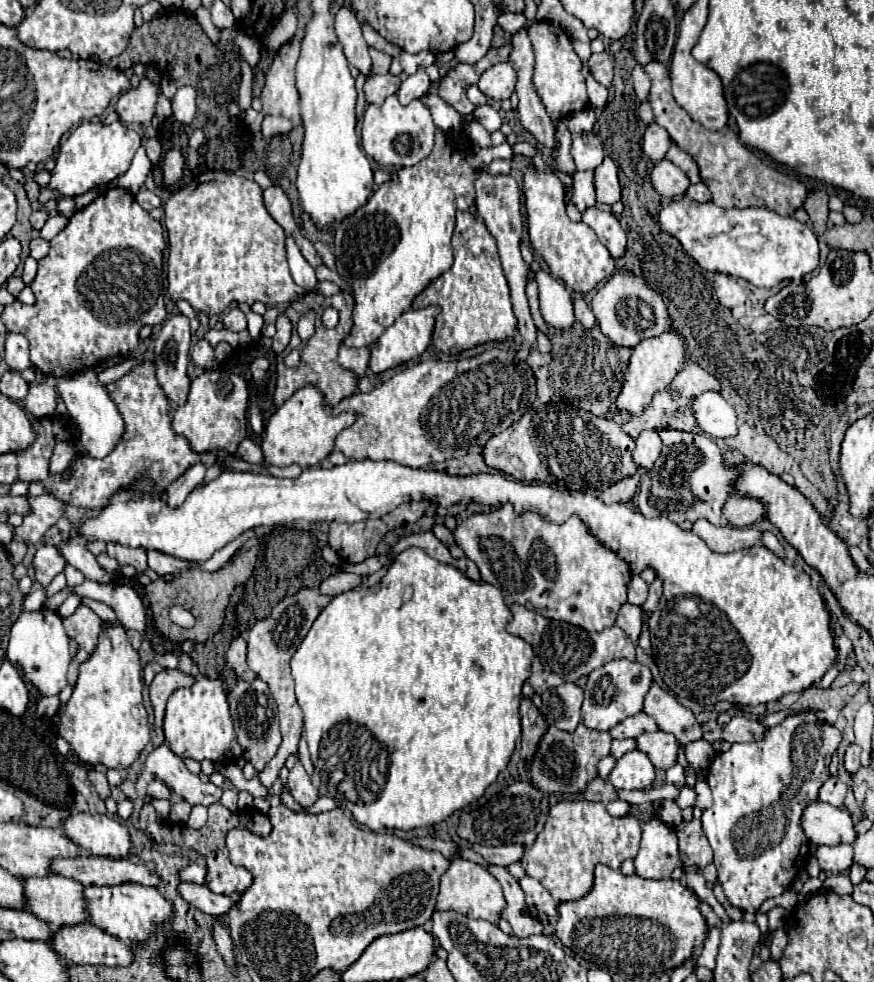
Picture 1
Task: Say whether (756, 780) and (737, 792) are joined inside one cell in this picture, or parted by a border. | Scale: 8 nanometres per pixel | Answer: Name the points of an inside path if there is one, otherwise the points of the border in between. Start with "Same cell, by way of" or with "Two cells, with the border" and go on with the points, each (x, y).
Same cell, by way of (752, 772)

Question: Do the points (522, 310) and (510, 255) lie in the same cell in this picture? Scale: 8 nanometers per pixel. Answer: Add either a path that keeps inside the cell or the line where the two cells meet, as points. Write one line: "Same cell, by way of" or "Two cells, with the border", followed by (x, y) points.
Same cell, by way of (515, 283)

